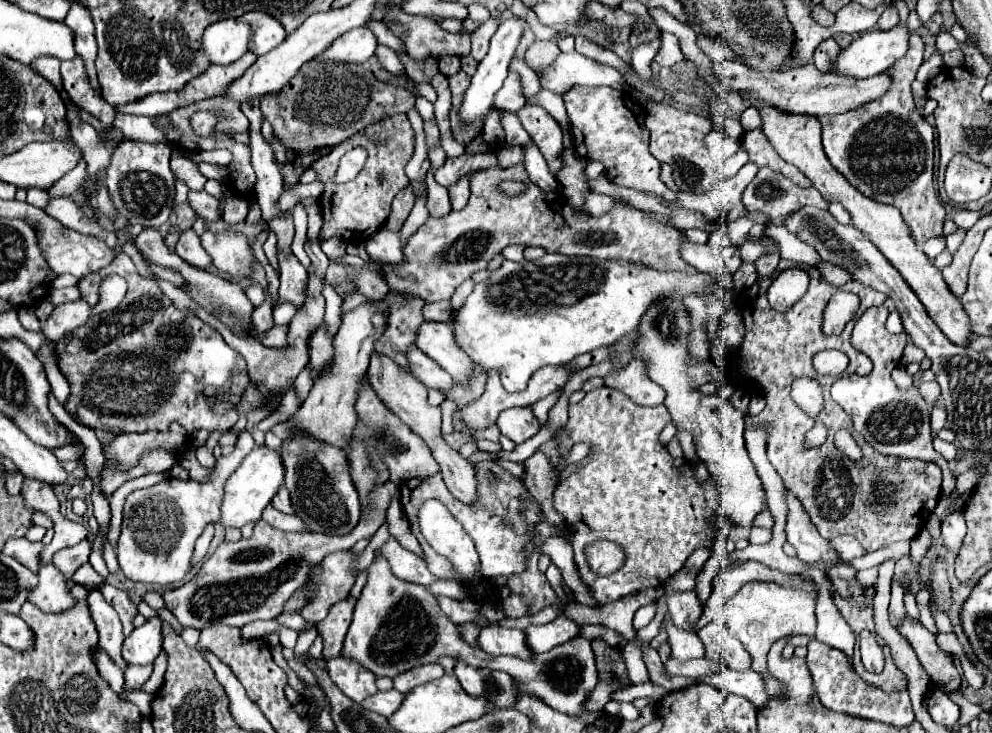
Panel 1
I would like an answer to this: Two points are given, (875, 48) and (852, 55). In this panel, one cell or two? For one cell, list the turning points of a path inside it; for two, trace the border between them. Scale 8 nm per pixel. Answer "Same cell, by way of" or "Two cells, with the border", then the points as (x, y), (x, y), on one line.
Same cell, by way of (864, 55)

